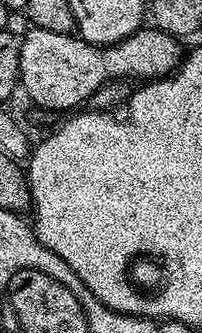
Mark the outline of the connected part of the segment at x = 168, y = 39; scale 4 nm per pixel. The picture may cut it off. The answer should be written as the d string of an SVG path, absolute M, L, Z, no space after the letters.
M142 26L119 43L104 46L88 44L77 34L55 34L30 27L21 36L19 84L23 92L25 88L30 102L41 108L61 113L77 110L109 80L148 82L176 72L183 59L183 51L177 44L180 44L178 37L168 36L152 26Z

